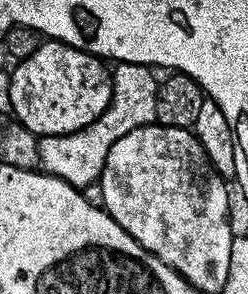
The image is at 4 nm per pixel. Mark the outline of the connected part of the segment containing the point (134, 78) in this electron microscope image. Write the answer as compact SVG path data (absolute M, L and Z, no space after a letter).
M118 63L111 72L113 93L107 110L103 110L103 114L99 114L99 118L95 118L95 122L91 122L83 130L66 136L40 137L37 141L38 165L48 175L58 176L72 188L84 190L89 185L96 185L101 179L101 171L111 146L115 146L115 142L119 142L123 134L131 134L131 130L156 121L156 94L159 80L153 77L153 72L154 69L147 64Z

